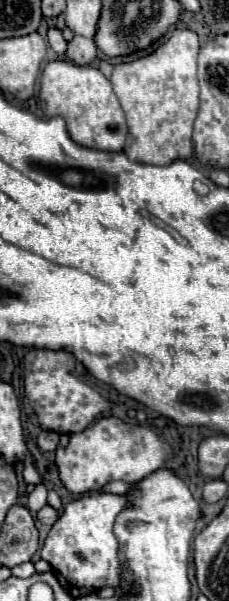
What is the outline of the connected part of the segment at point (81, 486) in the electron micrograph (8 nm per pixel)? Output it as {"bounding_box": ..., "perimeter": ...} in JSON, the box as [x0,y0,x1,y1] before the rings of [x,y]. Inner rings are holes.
{"bounding_box":[57,418,171,494],"perimeter":[[[101,418],[91,428],[71,434],[65,448],[57,448],[57,470],[63,486],[73,494],[95,492],[111,480],[135,484],[161,468],[171,458],[171,446],[161,442],[149,428],[127,424],[121,418]]]}

